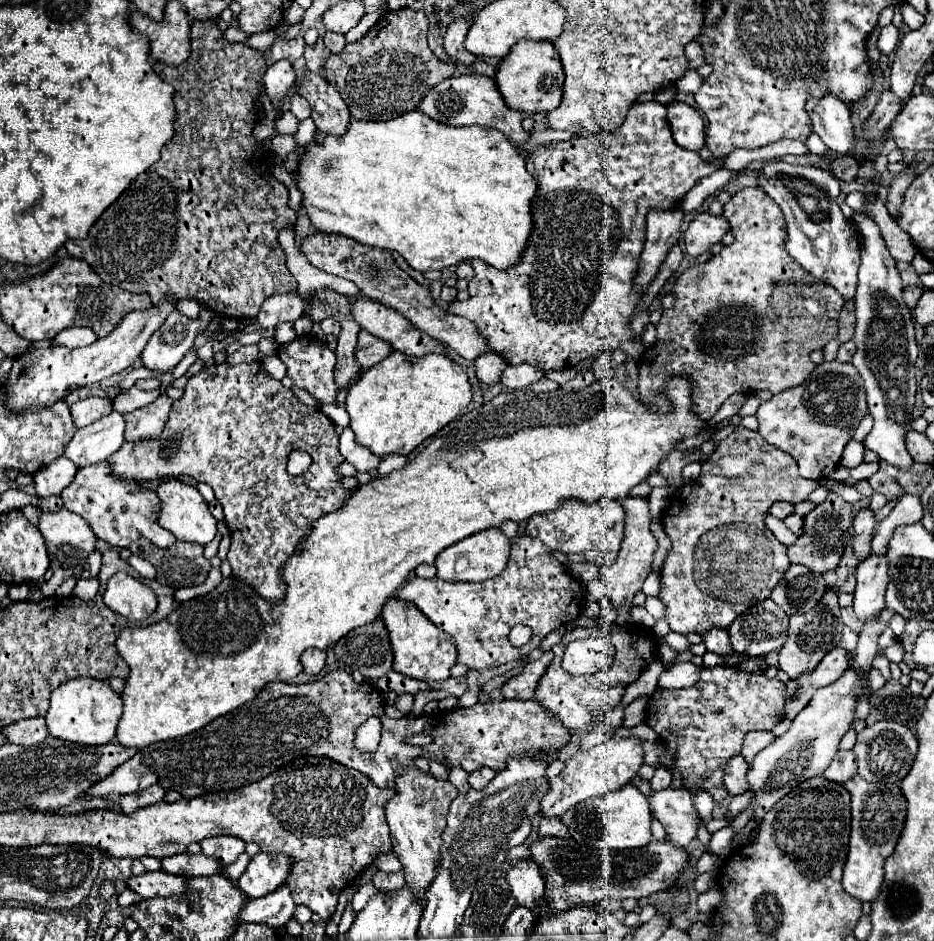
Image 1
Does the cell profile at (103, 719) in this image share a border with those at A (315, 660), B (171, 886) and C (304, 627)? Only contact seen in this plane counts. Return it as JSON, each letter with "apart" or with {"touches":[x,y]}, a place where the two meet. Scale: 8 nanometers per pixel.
{"A":"apart","B":"apart","C":{"touches":[120,718]}}

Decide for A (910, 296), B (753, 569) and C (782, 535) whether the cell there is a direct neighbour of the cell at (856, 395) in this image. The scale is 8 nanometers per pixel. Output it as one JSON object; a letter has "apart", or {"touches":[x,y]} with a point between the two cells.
{"A":"apart","B":{"touches":[787,454]},"C":"apart"}

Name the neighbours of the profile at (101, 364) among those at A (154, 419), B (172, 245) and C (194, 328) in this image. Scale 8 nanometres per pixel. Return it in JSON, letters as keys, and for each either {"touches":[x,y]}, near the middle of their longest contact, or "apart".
{"A":"apart","B":{"touches":[162,296]},"C":{"touches":[155,330]}}

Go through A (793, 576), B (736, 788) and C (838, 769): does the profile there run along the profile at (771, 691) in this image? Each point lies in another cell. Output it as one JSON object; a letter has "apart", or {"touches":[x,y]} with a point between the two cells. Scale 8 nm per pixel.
{"A":"apart","B":{"touches":[723,773]},"C":"apart"}

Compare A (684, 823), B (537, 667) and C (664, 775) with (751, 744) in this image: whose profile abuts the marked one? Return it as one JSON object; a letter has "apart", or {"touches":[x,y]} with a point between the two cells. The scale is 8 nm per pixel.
{"A":"apart","B":"apart","C":"apart"}

